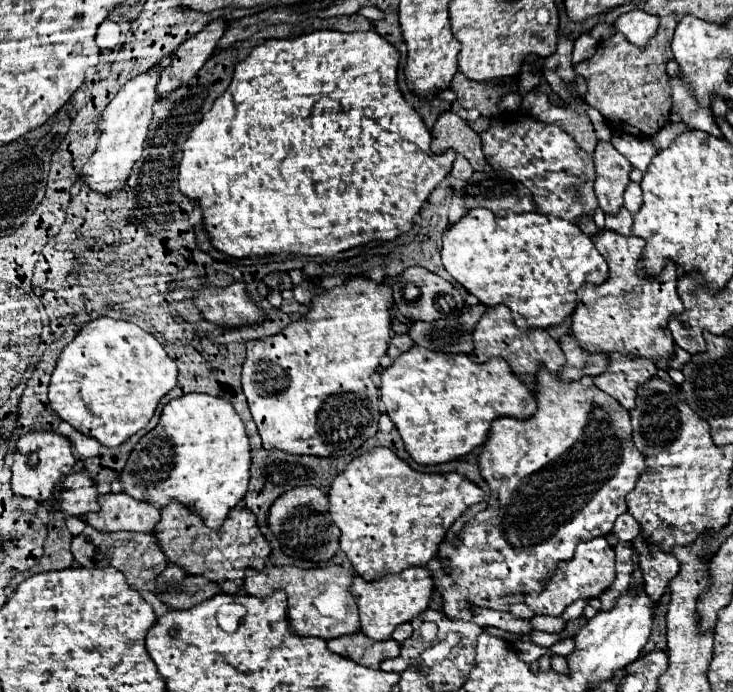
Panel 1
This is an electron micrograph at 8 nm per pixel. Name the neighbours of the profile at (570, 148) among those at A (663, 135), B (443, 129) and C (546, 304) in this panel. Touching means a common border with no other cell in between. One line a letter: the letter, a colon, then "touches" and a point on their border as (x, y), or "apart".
A: apart
B: touches (482, 150)
C: touches (556, 216)

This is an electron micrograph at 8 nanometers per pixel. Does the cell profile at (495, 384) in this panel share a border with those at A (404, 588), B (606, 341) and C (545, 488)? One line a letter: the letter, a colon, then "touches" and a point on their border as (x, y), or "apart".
A: apart
B: apart
C: touches (513, 418)

